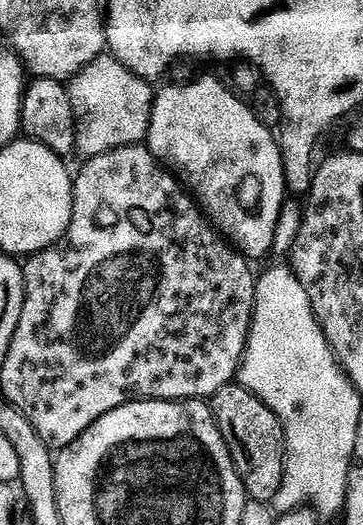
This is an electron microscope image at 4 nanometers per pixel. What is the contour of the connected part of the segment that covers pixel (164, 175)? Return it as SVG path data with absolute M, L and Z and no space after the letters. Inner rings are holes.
M145 145L122 146L109 154L89 159L85 165L74 178L74 207L78 209L78 216L70 221L70 225L74 227L74 250L78 250L78 266L106 266L106 274L102 274L102 278L90 278L90 290L82 294L82 298L86 298L86 306L82 306L82 310L86 310L90 318L86 318L86 322L82 322L82 330L78 330L82 338L70 340L78 342L78 350L62 350L62 354L66 354L66 370L62 370L58 378L33 378L33 374L30 374L30 386L26 386L26 394L22 394L23 416L31 422L40 440L50 448L73 447L93 422L135 400L161 400L169 404L175 400L213 399L217 390L231 385L237 379L254 312L256 274L250 271L251 263L246 255L235 249L214 229L185 185Z

